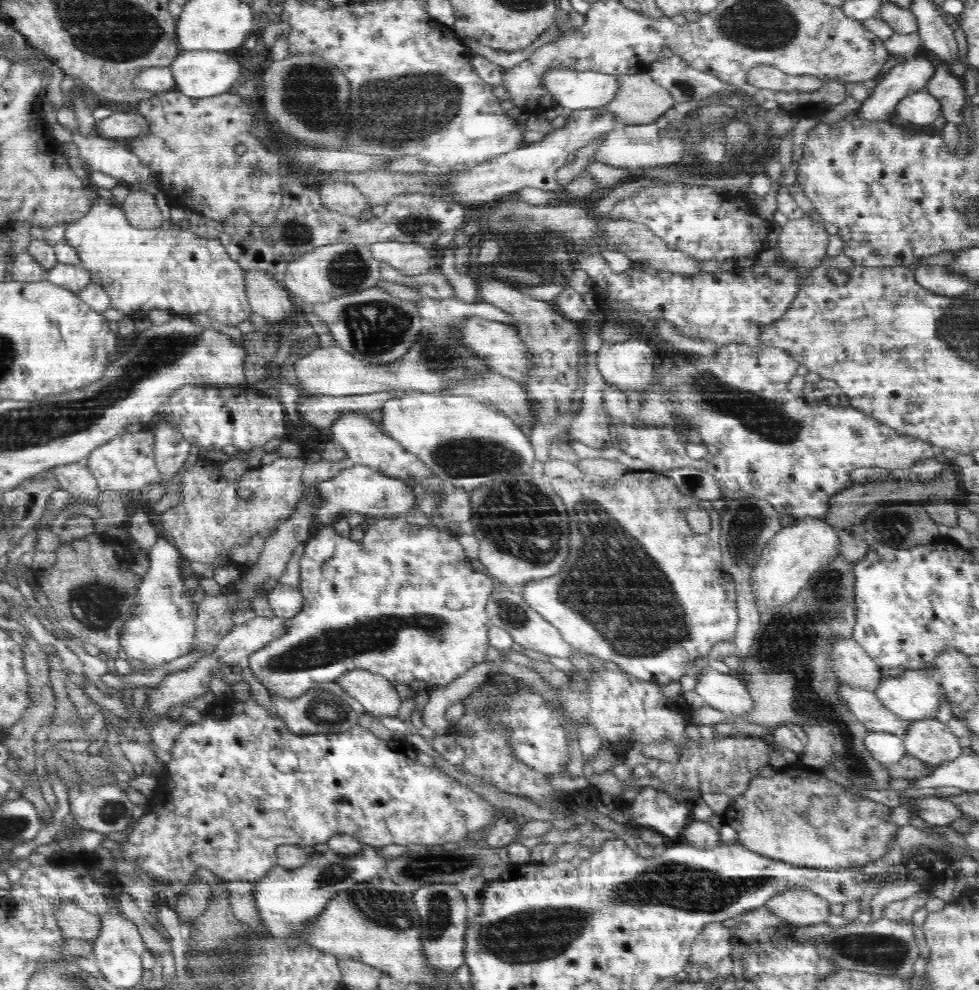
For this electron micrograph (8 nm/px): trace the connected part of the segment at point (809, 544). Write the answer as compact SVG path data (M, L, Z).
M806 516L806 518L796 521L792 526L782 528L782 530L772 538L772 541L764 548L758 565L754 566L754 571L752 571L752 576L750 576L752 577L755 604L756 607L758 607L758 613L762 614L764 611L769 611L774 607L790 604L792 600L800 594L804 586L808 584L808 578L810 578L816 570L819 570L826 566L828 562L832 562L832 560L841 556L839 552L840 540L837 532L838 530L829 526L824 518Z

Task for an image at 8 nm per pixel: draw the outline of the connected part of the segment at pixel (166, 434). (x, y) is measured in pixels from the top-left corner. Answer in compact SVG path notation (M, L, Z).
M160 422L154 430L154 456L161 482L170 482L188 458L191 444L167 422Z

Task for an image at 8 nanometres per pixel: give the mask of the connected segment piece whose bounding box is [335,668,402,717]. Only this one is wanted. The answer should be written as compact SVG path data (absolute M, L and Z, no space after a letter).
M358 668L339 676L335 682L358 700L365 712L374 716L397 717L402 700L396 692L395 684L384 676Z

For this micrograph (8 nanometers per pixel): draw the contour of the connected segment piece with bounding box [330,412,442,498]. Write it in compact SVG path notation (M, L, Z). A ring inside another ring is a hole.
M343 412L330 427L333 440L344 449L350 464L368 465L386 476L404 480L414 487L416 498L421 498L425 490L442 490L436 475L426 468L426 465L412 452L406 450L397 440L394 440L385 429L374 424L372 419L358 412Z

